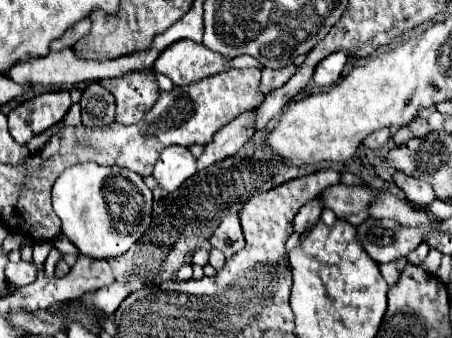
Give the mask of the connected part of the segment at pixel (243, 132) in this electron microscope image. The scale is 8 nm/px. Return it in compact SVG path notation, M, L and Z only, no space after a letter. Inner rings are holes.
M251 109L251 113L241 113L235 121L215 133L213 141L205 145L203 155L197 159L197 169L207 169L213 163L235 155L255 133L255 113L257 109Z

